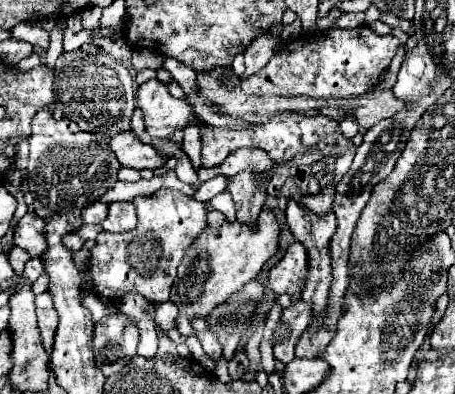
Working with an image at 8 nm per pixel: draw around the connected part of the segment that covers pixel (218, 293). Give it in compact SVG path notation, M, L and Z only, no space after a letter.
M264 208L260 212L260 218L258 218L258 228L250 230L250 226L242 226L238 222L224 222L220 228L206 228L196 240L194 244L186 250L186 256L182 260L182 264L178 266L178 276L176 276L176 282L172 286L172 292L170 292L170 302L176 302L178 306L178 312L180 314L186 314L188 320L192 318L206 318L216 306L224 304L232 294L236 294L246 282L250 282L264 266L264 262L276 254L278 250L278 220L274 216L274 212L270 208Z

